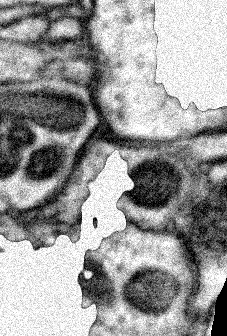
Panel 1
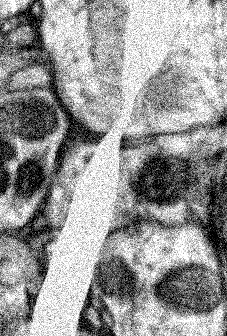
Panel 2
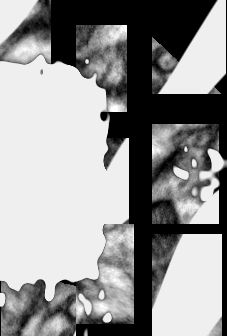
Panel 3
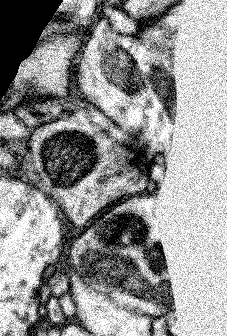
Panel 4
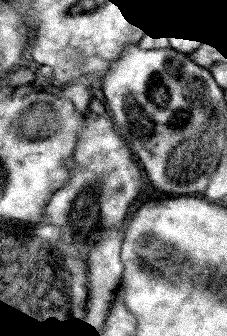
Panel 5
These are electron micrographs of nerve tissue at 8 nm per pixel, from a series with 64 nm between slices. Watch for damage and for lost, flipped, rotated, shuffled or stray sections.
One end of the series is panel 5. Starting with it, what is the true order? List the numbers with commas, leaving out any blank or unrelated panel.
5, 2, 1, 3, 4

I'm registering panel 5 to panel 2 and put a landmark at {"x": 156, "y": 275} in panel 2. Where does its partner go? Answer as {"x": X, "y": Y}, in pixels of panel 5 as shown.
{"x": 8, "y": 163}

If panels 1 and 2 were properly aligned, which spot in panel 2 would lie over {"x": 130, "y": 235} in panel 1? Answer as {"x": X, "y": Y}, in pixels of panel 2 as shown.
{"x": 158, "y": 236}

